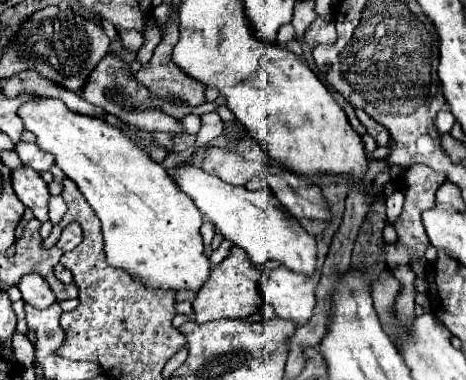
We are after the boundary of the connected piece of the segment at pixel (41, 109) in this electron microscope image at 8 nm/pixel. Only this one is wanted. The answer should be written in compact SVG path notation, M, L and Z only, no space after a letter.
M36 97L20 107L20 117L36 135L38 147L56 157L56 165L78 185L102 221L104 253L112 267L128 271L146 287L198 291L204 285L210 261L202 255L202 213L160 163L124 139L116 127L70 111L60 99Z

